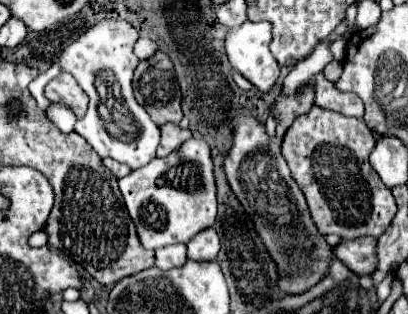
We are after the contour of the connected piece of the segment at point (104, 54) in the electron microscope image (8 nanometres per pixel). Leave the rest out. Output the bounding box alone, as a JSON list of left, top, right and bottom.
[29,21,159,169]

